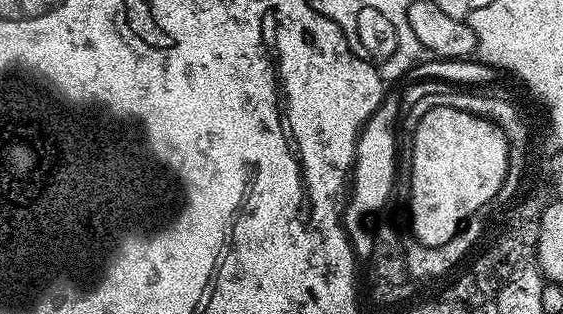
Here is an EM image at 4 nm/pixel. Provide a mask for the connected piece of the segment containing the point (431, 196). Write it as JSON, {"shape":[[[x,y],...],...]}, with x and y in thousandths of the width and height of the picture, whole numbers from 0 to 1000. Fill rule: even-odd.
{"shape":[[[806,338],[773,341],[769,354],[760,354],[737,414],[730,615],[723,643],[739,764],[751,780],[794,774],[833,691],[853,682],[860,653],[881,631],[901,557],[902,525],[904,449],[881,389],[829,354],[810,350]]]}

